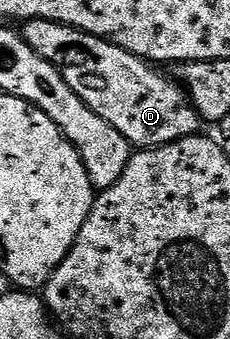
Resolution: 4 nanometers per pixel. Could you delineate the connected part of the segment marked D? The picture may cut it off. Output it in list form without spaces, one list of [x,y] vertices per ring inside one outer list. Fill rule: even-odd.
[[[31,19],[21,28],[22,40],[36,52],[44,61],[48,61],[64,77],[64,81],[78,94],[80,101],[88,105],[112,129],[120,129],[129,141],[131,148],[149,149],[163,147],[175,143],[178,139],[187,139],[190,135],[197,135],[200,131],[198,111],[190,103],[190,96],[182,89],[177,78],[165,75],[165,70],[159,69],[155,64],[142,59],[138,55],[126,51],[117,43],[101,35],[90,35],[75,27],[65,27],[62,23],[53,23],[50,19]]]

